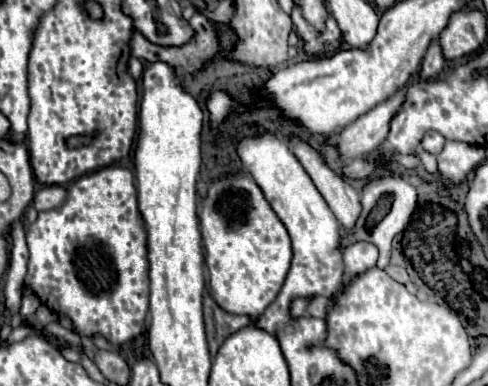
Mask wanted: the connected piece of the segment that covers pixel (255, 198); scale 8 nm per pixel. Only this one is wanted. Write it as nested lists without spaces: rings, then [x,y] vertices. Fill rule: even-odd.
[[[246,172],[224,174],[208,184],[198,216],[212,298],[230,314],[258,318],[274,302],[290,270],[292,246],[286,226]]]

